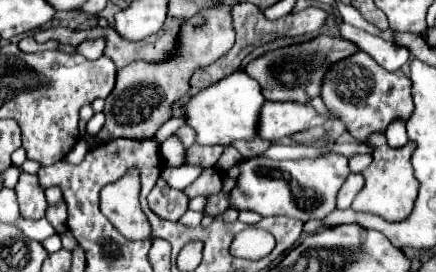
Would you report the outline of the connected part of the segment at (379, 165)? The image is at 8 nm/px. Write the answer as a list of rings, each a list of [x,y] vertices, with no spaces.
[[[375,134],[365,144],[373,148],[373,162],[363,170],[365,186],[357,194],[357,198],[353,200],[351,208],[361,210],[361,212],[377,214],[377,216],[381,216],[381,218],[385,218],[389,222],[399,222],[401,218],[407,218],[411,214],[413,202],[417,198],[417,190],[419,190],[419,182],[413,176],[413,166],[409,162],[415,146],[409,140],[403,148],[391,148],[387,144],[385,134]]]

